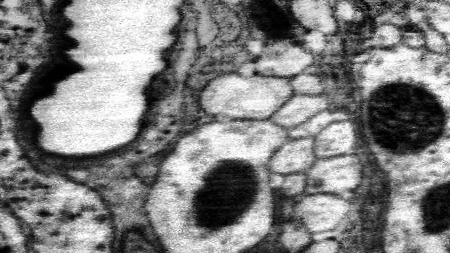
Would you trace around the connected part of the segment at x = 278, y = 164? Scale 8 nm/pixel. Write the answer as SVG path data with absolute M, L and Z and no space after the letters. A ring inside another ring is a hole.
M299 138L285 142L269 162L269 170L277 174L305 174L315 164L315 138Z

